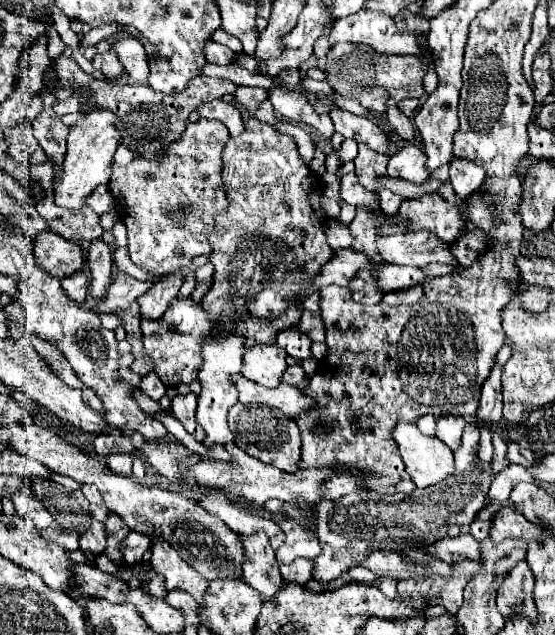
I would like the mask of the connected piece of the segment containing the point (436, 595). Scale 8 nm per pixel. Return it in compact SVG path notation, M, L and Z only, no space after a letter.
M460 560L453 563L449 576L431 574L432 586L429 590L430 605L443 605L451 614L456 614L463 605L463 591L468 581L480 569L480 563L474 560Z

